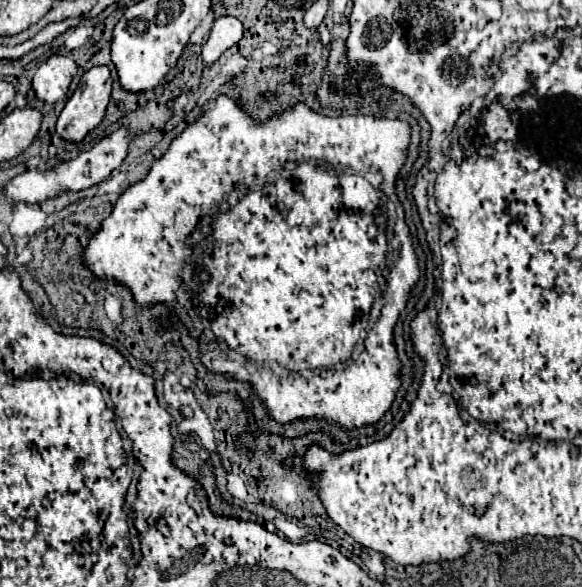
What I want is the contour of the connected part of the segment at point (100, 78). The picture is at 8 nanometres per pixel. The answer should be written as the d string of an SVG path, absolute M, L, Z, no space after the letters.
M94 66L80 78L72 98L58 116L56 132L64 140L80 142L92 128L96 128L110 102L112 76L108 66Z

